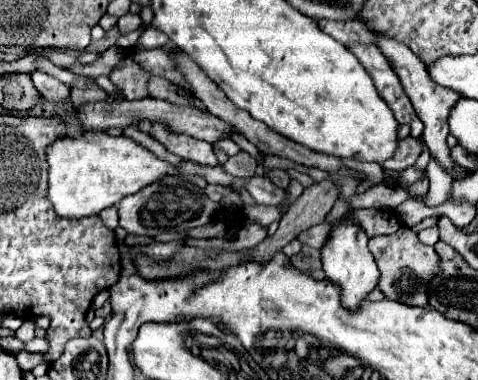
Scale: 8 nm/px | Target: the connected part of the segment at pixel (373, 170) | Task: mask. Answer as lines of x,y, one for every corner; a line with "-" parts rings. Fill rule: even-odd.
340,159
346,167
352,168
356,171
364,173
368,178
367,182
362,182
361,185
357,187
356,194
362,194
366,189
381,183
385,179
385,173
383,168
372,162
359,162
353,159

